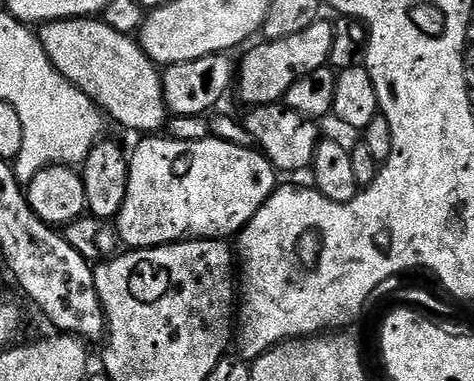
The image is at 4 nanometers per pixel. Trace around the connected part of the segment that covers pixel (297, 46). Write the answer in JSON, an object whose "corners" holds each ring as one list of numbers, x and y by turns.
{"corners":[[319,17,308,29,292,33,292,37,280,41,262,41,259,47,251,46,242,63,236,67,236,95,246,102,247,108,269,107,285,100,288,89,310,75,316,69,327,66,332,53,334,23,326,17]]}

